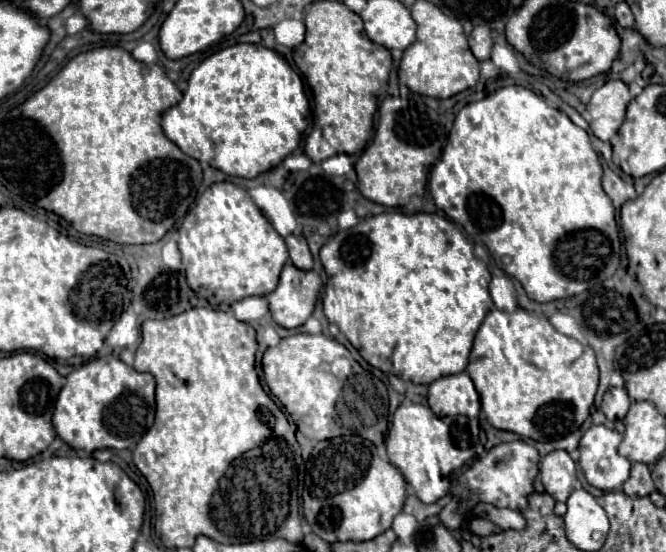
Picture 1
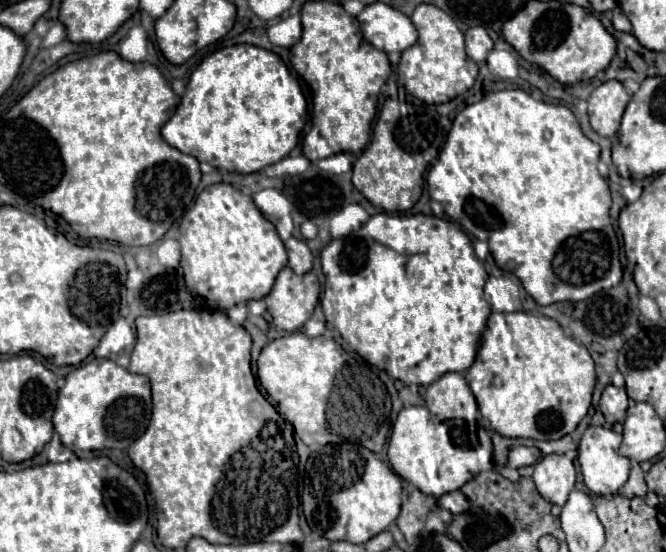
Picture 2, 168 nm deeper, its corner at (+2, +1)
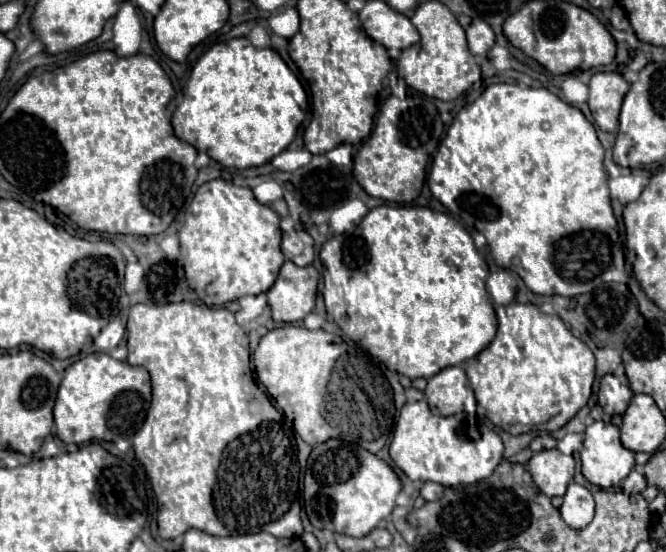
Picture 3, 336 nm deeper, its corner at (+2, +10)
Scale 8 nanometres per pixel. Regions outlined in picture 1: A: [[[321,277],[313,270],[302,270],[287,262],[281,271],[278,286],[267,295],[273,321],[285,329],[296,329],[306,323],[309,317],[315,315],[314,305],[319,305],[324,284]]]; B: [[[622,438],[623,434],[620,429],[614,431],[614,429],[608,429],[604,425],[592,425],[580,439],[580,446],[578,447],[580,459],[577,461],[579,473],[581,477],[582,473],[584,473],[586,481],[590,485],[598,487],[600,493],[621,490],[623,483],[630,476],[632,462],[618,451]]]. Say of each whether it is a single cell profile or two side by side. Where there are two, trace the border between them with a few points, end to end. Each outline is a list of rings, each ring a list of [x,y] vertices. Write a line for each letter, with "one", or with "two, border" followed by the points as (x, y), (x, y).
A: one
B: one

